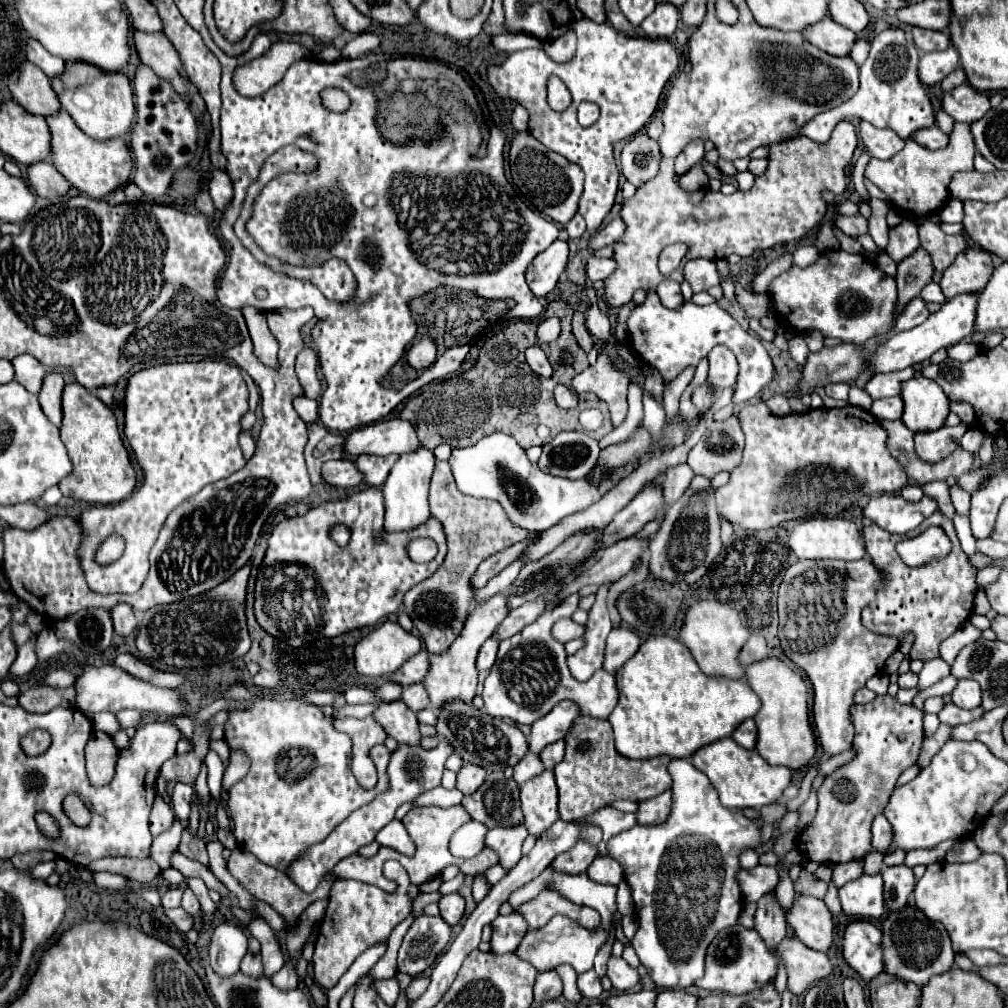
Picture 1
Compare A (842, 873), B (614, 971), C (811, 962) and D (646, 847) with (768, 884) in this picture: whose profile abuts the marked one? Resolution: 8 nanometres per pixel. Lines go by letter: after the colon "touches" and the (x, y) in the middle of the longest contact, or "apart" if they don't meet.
A: apart
B: apart
C: apart
D: touches (739, 885)

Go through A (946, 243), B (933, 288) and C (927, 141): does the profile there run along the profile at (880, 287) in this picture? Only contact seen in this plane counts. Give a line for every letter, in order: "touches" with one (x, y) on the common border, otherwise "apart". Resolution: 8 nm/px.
A: apart
B: apart
C: apart

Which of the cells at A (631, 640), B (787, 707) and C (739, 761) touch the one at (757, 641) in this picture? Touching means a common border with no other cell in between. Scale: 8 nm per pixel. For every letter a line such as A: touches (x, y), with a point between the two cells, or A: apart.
A: apart
B: touches (756, 662)
C: apart

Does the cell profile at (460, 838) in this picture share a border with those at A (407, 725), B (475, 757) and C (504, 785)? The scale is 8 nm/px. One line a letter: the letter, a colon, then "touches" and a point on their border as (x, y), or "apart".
A: apart
B: apart
C: touches (482, 823)

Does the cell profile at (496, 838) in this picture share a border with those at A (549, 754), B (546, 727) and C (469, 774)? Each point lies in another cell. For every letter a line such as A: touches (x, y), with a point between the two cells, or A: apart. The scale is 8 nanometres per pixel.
A: apart
B: apart
C: apart

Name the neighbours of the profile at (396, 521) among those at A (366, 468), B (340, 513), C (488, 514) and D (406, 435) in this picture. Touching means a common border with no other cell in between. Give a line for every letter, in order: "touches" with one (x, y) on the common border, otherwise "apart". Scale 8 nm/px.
A: touches (390, 471)
B: touches (384, 507)
C: touches (428, 487)
D: touches (410, 452)

